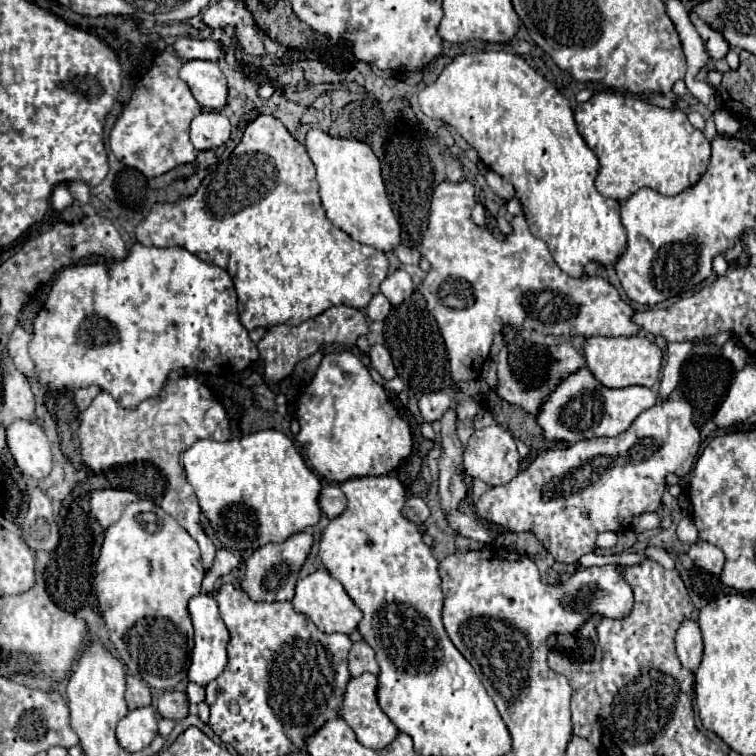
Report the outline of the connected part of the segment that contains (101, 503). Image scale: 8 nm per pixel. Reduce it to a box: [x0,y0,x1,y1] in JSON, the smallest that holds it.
[90,488,138,528]

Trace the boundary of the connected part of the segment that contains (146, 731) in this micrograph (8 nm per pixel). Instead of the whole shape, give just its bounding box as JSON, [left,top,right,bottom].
[116,706,158,752]

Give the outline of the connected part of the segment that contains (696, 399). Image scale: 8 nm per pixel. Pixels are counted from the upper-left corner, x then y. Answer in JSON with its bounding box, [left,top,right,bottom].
[680,354,736,426]

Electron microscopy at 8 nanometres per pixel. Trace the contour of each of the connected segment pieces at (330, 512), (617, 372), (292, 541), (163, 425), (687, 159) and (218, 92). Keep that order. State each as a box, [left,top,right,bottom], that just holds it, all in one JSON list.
[[320,484,346,518],[584,336,662,388],[240,532,314,602],[80,376,230,572],[576,92,710,202],[178,60,226,110]]

